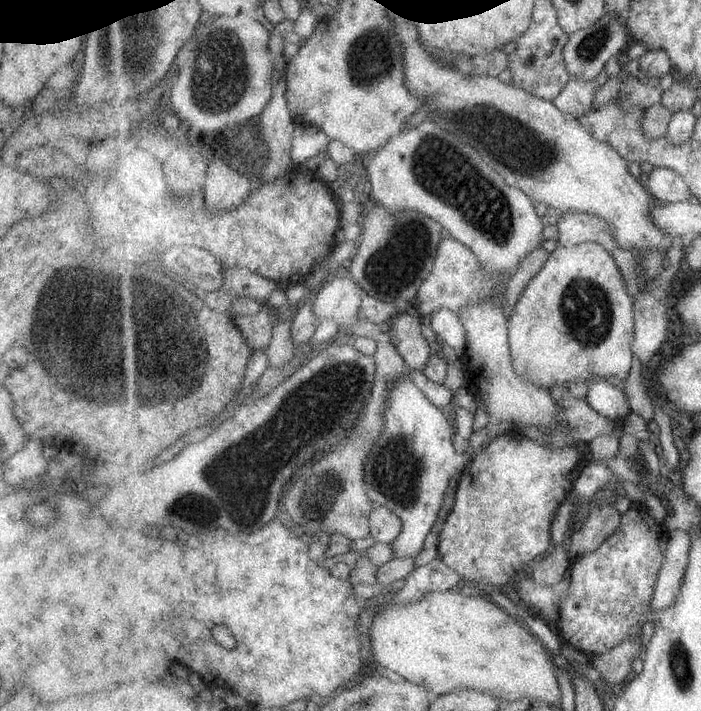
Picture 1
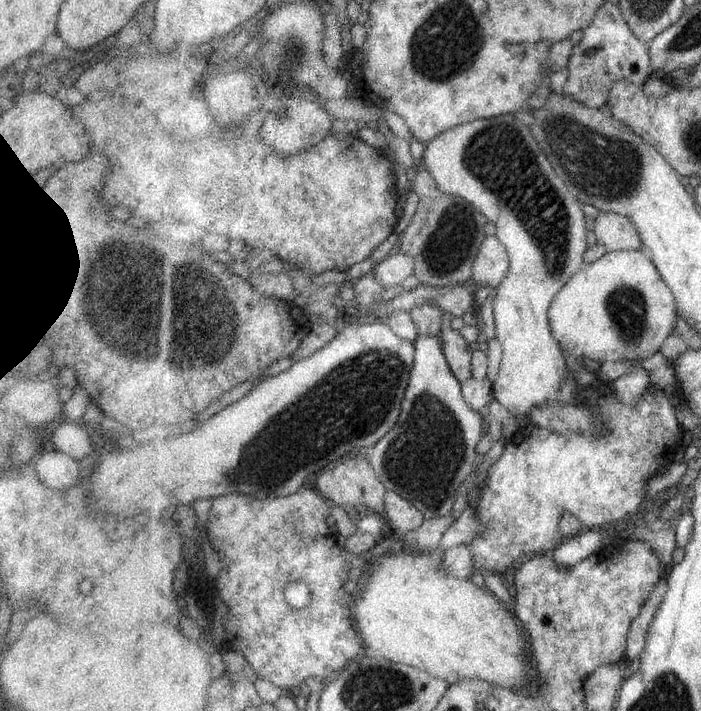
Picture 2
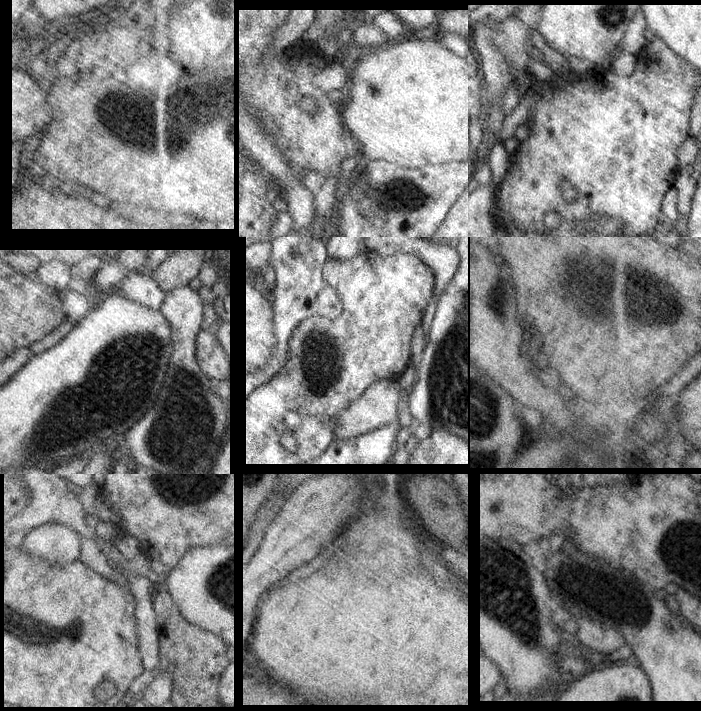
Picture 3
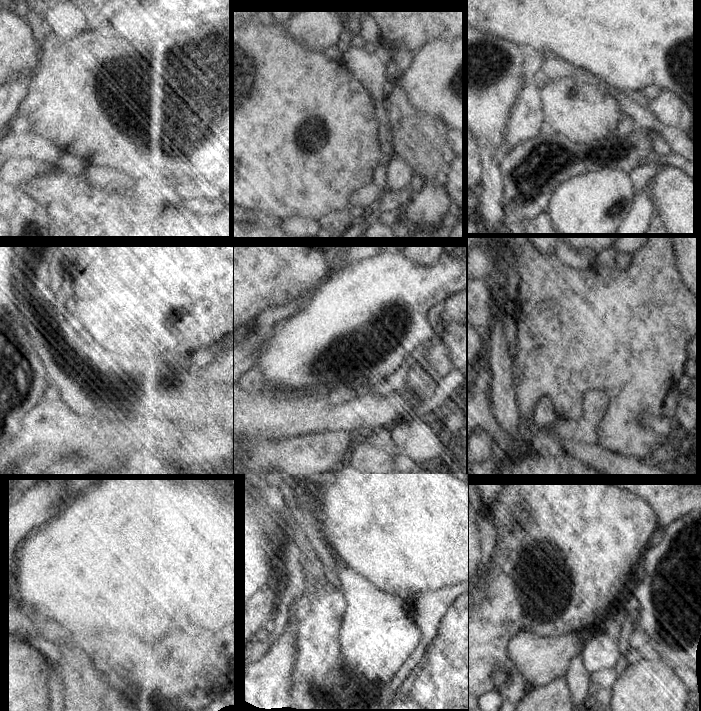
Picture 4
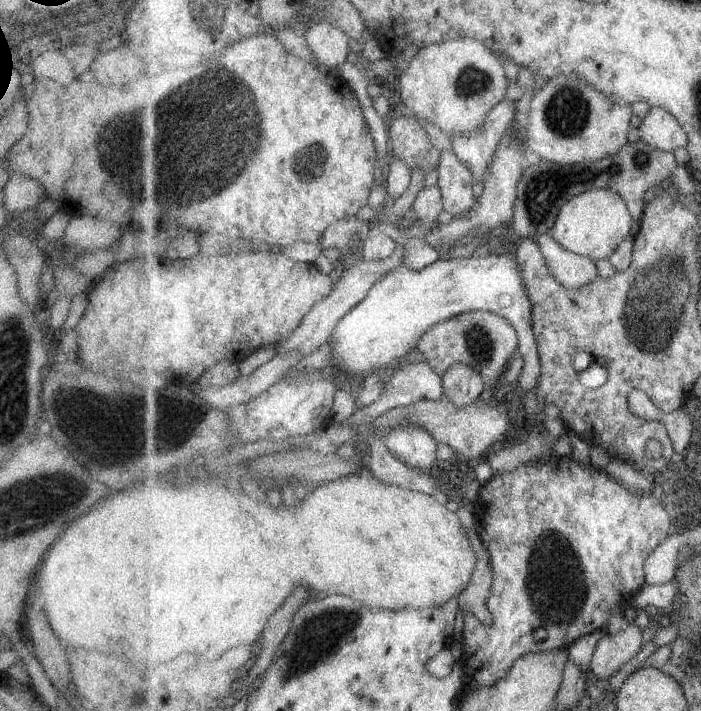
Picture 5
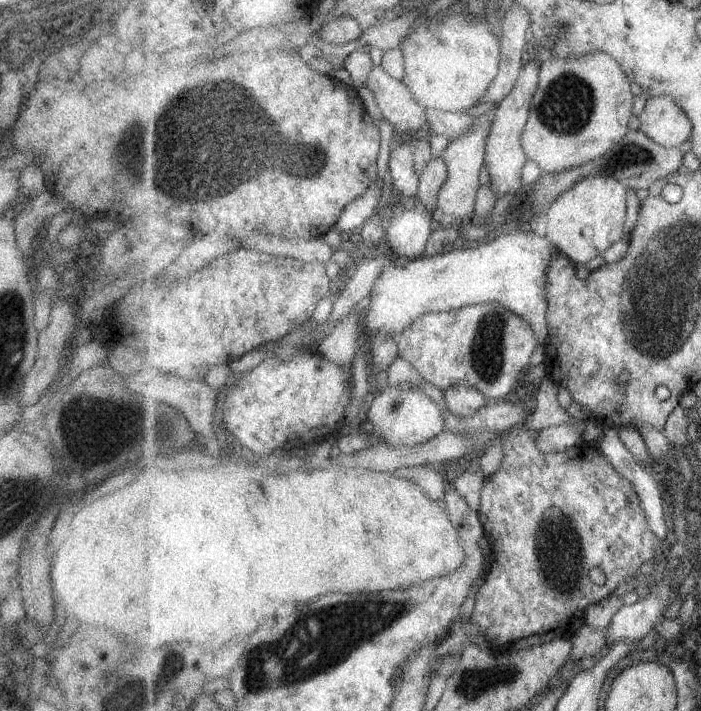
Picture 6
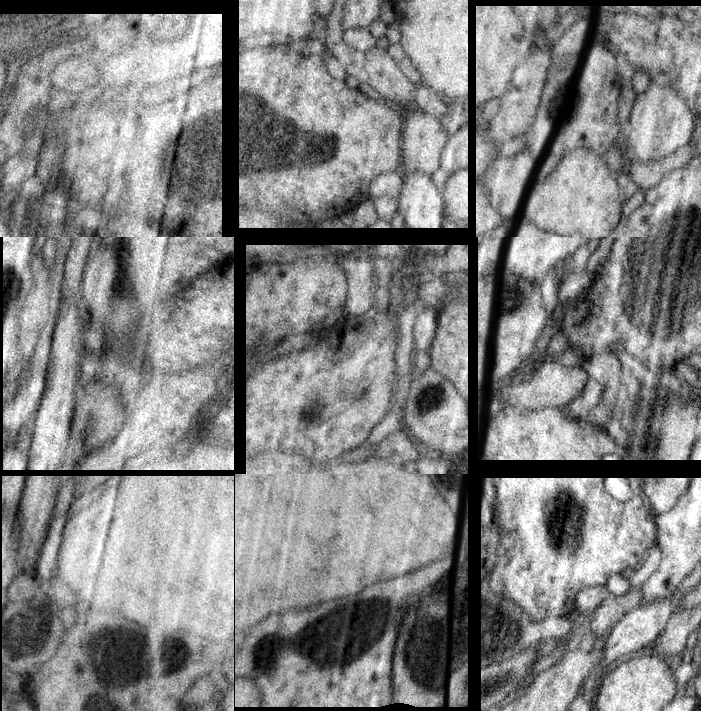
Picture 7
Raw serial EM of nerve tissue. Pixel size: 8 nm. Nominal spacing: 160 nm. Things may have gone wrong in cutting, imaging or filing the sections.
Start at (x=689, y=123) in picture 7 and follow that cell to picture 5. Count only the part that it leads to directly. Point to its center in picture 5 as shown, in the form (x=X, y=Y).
(x=661, y=129)

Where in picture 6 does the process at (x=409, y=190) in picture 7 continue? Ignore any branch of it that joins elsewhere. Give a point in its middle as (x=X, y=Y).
(x=409, y=236)

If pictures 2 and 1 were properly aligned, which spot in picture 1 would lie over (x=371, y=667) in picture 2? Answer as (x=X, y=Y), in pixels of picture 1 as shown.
(x=370, y=680)

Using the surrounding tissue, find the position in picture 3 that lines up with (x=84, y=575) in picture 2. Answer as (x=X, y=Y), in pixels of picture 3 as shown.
(x=327, y=557)

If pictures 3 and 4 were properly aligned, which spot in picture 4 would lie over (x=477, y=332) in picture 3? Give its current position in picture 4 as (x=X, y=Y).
(x=10, y=297)

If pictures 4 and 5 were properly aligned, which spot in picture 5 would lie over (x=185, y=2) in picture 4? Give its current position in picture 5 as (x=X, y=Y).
(x=175, y=47)

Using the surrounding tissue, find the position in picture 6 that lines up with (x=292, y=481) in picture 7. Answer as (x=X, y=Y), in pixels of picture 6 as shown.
(x=284, y=484)

